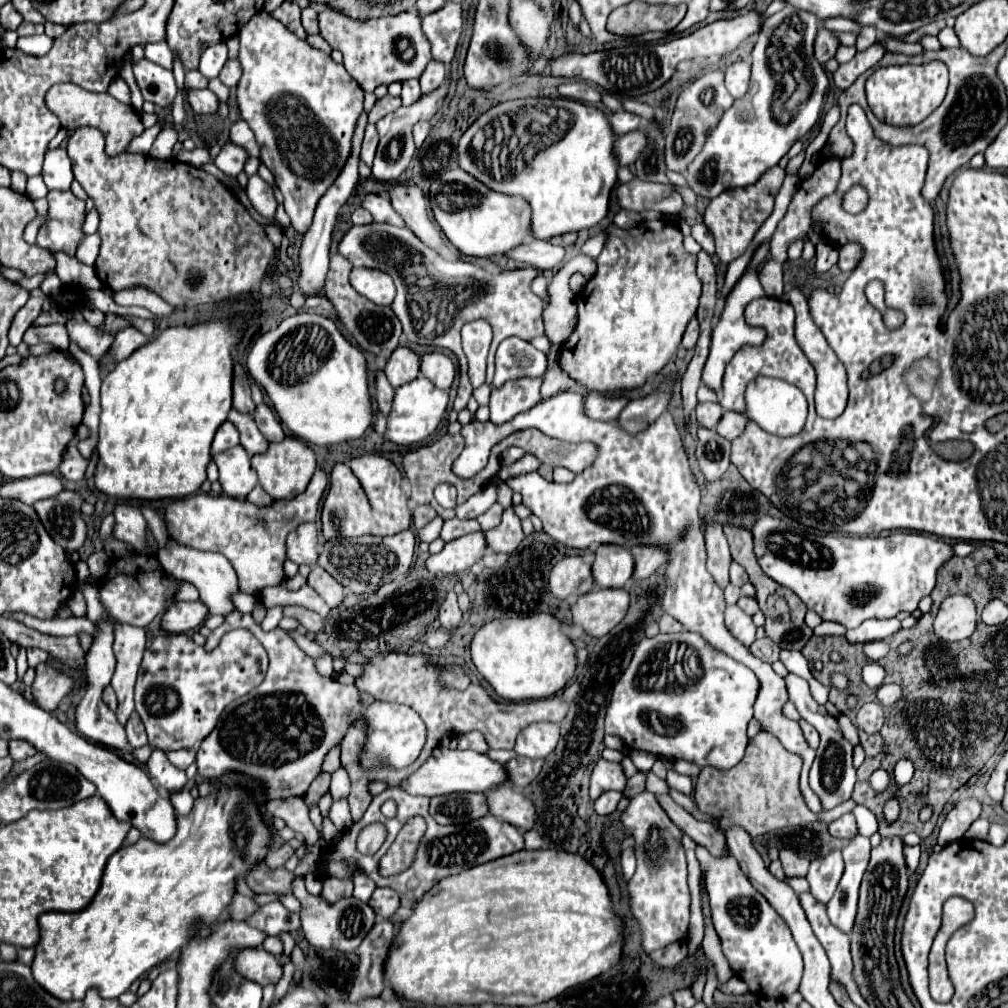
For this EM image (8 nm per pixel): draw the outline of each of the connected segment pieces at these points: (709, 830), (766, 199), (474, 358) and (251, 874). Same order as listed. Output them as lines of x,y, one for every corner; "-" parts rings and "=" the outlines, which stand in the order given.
657,794
657,802
669,814
669,818
697,844
705,846
713,856
727,856
727,842
721,830
717,830
711,822
701,822
693,818
687,810
683,810
677,802
673,802
667,794
=
773,166
753,186
733,188
717,198
711,198
703,220
715,238
715,252
721,262
729,264
745,254
745,250
749,248
757,230
761,228
761,224
771,216
773,202
783,184
783,178
785,178
785,170
779,166
=
483,318
467,322
461,330
463,350
469,360
469,378
473,388
485,384
485,358
491,344
491,326
=
259,862
255,868
251,868
245,874
245,882
247,886
255,893
276,893
281,896
281,904
287,906
287,910
291,912
299,912
301,904
297,902
297,898
293,896
292,881
295,878
293,872
289,872
287,868
277,868
277,870
269,870
263,866
263,862

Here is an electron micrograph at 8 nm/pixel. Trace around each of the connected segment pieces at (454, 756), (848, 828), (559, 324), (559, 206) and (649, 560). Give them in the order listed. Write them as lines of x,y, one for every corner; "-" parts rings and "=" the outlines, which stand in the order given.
437,746
433,754
425,760
425,764
421,764
417,772
405,778
405,782
399,784
399,788
403,788
405,792
413,796
431,798
431,796
443,796
451,792
485,792
487,788
503,784
503,782
507,782
503,764
491,762
485,754
479,754
473,750
451,750
451,748
=
845,814
839,820
831,822
829,824
829,834
835,836
835,838
841,838
841,840
853,838
853,834
857,834
857,824
855,824
853,814
=
559,268
559,272
551,278
547,286
543,324
545,324
545,336
549,338
551,344
565,342
577,324
575,298
569,290
569,284
563,280
563,268
=
525,98
499,104
469,126
459,140
459,166
485,186
505,194
523,196
533,210
533,238
549,240
559,234
579,232
597,226
609,214
609,198
617,184
617,134
609,130
607,114
601,108
569,98
=
633,546
631,552
635,556
635,572
633,572
635,580
649,578
669,558
665,546

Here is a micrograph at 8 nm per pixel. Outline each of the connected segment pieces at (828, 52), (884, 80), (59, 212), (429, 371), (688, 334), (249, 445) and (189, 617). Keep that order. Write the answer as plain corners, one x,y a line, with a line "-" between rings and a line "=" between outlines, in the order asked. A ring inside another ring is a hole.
821,28
819,34
817,34
817,38
815,38
815,58
821,64
825,64
827,60
831,60
835,56
835,52
837,52
839,46
841,46
841,42
837,40
837,36
831,30
=
929,62
921,66
885,66
877,68
865,82
867,102
873,114
893,126
911,126
927,118
945,98
947,92
947,68
943,62
=
71,190
49,192
49,218
41,224
37,232
36,244
48,250
63,250
75,256
79,242
85,238
85,202
75,198
-
53,244
53,248
51,248
=
431,352
431,354
423,356
421,374
425,378
429,378
437,388
449,390
453,380
455,380
455,364
447,354
=
693,318
693,320
689,322
685,334
683,334
683,342
681,342
681,346
687,348
687,350
691,350
691,348
695,348
697,338
699,338
699,324
697,324
697,320
=
231,410
227,420
231,420
237,426
239,434
241,434
241,446
249,454
259,454
259,452
265,452
267,450
267,444
269,442
263,438
263,434
259,432
259,428
255,426
253,416
247,416
247,414
241,414
237,410
=
201,600
195,602
177,602
167,608
163,616
163,630
179,634
179,632
189,632
199,628
205,618
209,616
209,610
205,610
205,604

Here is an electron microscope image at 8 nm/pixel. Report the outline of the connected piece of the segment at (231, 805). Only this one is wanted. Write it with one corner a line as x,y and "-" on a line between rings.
225,788
225,790
219,790
217,794
211,794
207,798
199,798
195,800
195,806
191,810
189,816
179,816
177,818
177,834
173,836
173,840
165,842
165,844
157,844
157,842
151,842
147,838
141,838
137,844
131,844
131,846
123,846
119,848
107,862
105,866
105,874
103,874
103,880
101,880
101,888
99,892
95,894
93,902
79,910
79,912
45,912
41,914
39,918
39,928
41,928
41,938
39,942
35,944
35,958
33,958
33,964
31,964
31,974
33,978
37,980
37,984
47,990
49,994
53,994
53,998
61,1000
61,1002
71,1002
71,1000
81,1000
85,998
85,992
95,988
99,990
99,996
101,998
117,998
119,994
127,992
129,986
141,978
145,972
149,972
151,968
155,968
157,964
165,962
171,954
179,952
187,942
189,942
189,932
193,928
193,922
199,918
203,924
211,924
215,920
219,920
221,912
227,908
227,904
231,902
231,896
235,892
235,878
241,876
259,860
259,852
267,848
267,838
269,838
269,832
267,832
267,826
263,824
259,812
257,812
257,806
255,806
255,800
249,792
245,792
243,788

